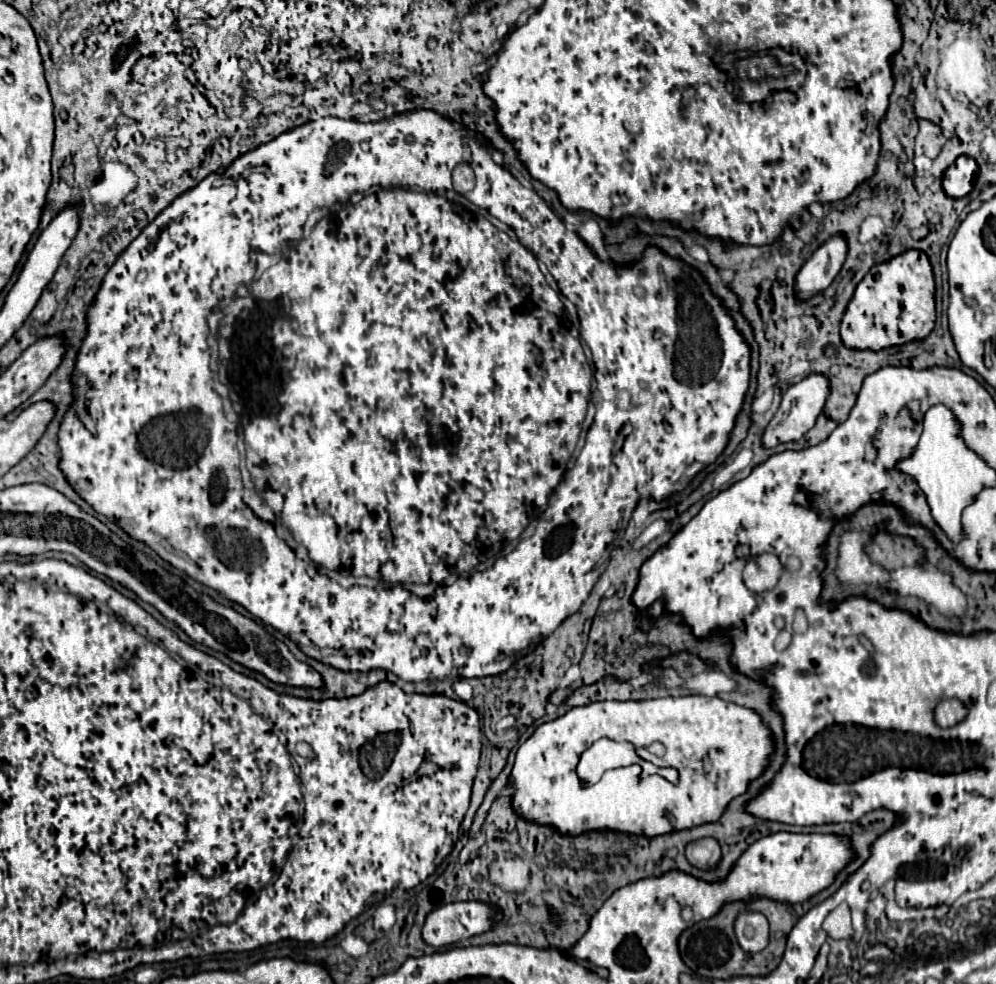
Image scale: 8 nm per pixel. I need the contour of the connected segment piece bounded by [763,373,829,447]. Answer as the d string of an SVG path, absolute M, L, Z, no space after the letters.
M811 373L805 379L801 379L799 383L791 385L781 399L781 405L775 413L775 417L771 419L771 423L767 425L765 433L763 433L763 445L765 447L775 447L779 443L787 443L787 441L799 441L817 421L825 401L829 395L829 379L823 373Z

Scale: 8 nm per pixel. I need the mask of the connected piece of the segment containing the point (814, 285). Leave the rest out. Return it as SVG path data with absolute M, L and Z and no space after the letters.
M841 233L821 243L819 249L809 257L809 261L803 265L803 269L797 275L797 283L795 283L797 297L807 299L827 289L835 279L835 275L839 273L841 265L845 263L847 251L849 247Z

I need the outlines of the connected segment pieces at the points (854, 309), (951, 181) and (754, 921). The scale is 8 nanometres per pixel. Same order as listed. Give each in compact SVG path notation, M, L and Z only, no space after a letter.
M907 251L873 269L857 285L841 321L843 343L851 349L885 349L915 339L925 339L935 325L935 281L929 257L923 251Z
M965 155L957 157L957 161L949 165L943 173L943 191L953 199L961 199L969 195L975 185L977 171L979 167L971 157L965 157Z
M741 913L735 921L735 933L739 939L739 945L747 953L763 951L769 943L769 921L761 913Z

